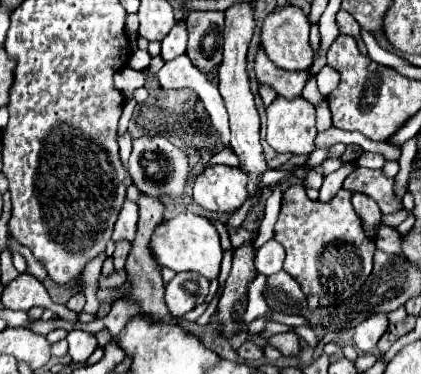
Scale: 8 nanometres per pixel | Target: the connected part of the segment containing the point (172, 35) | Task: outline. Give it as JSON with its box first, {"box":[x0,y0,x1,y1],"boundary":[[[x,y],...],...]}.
{"box":[161,22,187,62],"boundary":[[[179,22],[167,34],[167,38],[161,42],[161,58],[163,58],[163,62],[169,62],[169,60],[185,54],[185,46],[187,46],[187,28],[185,28],[183,22]]]}

